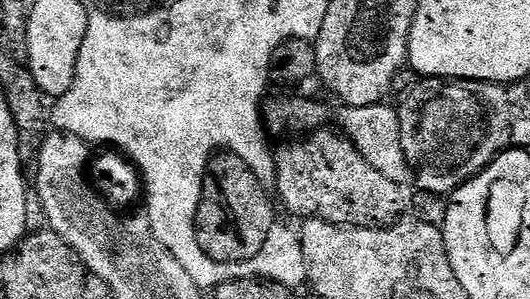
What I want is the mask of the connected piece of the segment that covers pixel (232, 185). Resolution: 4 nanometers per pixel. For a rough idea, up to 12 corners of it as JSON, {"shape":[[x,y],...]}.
{"shape":[[239,156],[209,159],[199,248],[259,256],[275,225],[270,191]]}

